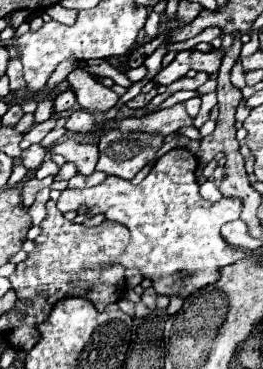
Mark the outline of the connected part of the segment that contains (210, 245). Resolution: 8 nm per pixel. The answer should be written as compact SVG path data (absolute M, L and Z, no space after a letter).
M178 147L162 155L152 165L146 179L138 185L108 175L96 187L62 191L60 199L56 201L58 211L68 213L84 205L88 217L102 213L108 221L122 223L132 235L122 257L86 257L86 271L106 271L112 265L136 267L144 277L152 279L152 287L158 295L176 295L186 299L198 289L212 285L224 265L242 259L244 253L236 253L236 249L220 235L220 227L224 223L240 217L242 201L236 197L222 197L216 203L202 199L198 193L196 167L198 159L194 153L190 153L186 147Z

